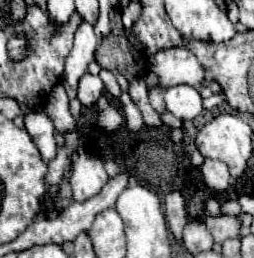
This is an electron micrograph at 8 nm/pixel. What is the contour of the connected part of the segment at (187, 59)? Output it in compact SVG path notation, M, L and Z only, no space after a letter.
M184 48L156 52L150 56L150 70L160 78L164 88L188 84L198 90L204 80L204 68L198 64L196 56Z

